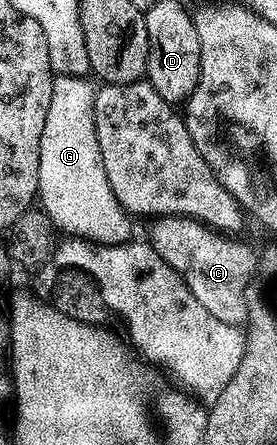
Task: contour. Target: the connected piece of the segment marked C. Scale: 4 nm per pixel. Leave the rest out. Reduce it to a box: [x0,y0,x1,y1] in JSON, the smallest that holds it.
[150,217,258,325]

